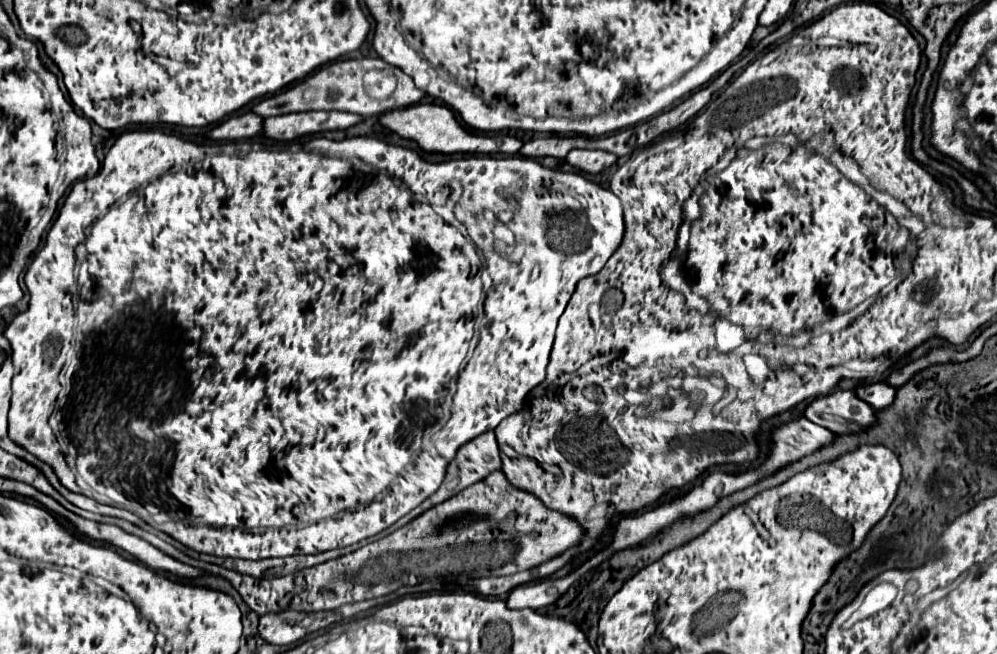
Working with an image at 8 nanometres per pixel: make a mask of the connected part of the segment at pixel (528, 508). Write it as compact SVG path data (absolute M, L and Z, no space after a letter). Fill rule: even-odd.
M501 469L493 471L487 475L481 483L475 483L473 487L467 487L465 491L457 493L453 499L447 499L445 503L439 503L431 509L427 509L423 515L415 517L401 529L385 535L383 539L377 539L349 555L325 561L315 567L307 567L305 571L297 571L293 575L277 577L277 579L253 579L251 575L241 575L233 571L233 587L241 593L245 603L257 613L257 615L267 615L267 613L277 613L277 611L287 611L287 609L297 609L297 611L329 611L329 609L339 609L345 603L355 603L361 599L371 599L371 597L381 597L387 593L393 593L397 589L397 583L401 585L401 579L407 581L407 575L411 571L431 577L447 577L447 579L479 579L479 577L503 577L503 575L513 575L525 569L533 569L557 555L563 555L567 549L579 545L585 537L585 529L571 517L553 509L547 509L541 499L537 499L533 493L525 493L509 483L505 473ZM457 511L469 511L469 513L489 513L487 521L473 523L467 529L461 531L451 531L443 535L435 535L435 523L445 523L449 515Z

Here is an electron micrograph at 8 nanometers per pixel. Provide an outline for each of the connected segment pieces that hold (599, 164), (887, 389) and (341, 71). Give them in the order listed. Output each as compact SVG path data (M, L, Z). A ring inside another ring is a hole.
M573 149L569 151L567 161L585 173L601 173L617 161L617 155L601 149Z
M875 383L875 385L863 385L857 391L857 397L863 399L865 403L869 403L875 411L889 407L889 403L893 403L897 389L887 385L887 383Z
M347 59L347 61L333 61L325 67L321 67L317 73L313 73L311 77L307 77L305 81L297 83L295 87L279 93L279 95L273 95L273 97L267 97L263 101L259 101L253 111L257 115L263 115L263 117L271 117L271 115L285 115L285 113L295 113L295 111L349 111L349 113L359 113L359 115L381 115L381 113L387 113L387 111L393 111L393 109L401 109L401 107L409 107L409 105L415 105L419 103L425 93L415 87L413 79L409 79L399 67L395 67L395 73L397 73L397 89L393 93L393 97L389 99L371 99L365 89L363 89L363 75L369 71L369 69L385 69L389 67L383 59Z

